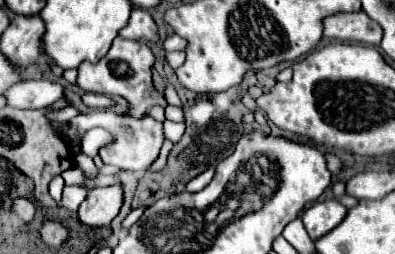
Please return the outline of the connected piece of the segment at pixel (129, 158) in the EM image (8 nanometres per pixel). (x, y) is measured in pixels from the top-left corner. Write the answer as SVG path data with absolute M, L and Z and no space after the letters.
M91 112L91 114L79 114L77 118L71 120L81 134L85 134L91 128L102 127L115 136L115 142L109 144L109 148L103 148L99 156L103 158L105 164L113 164L121 170L131 170L131 172L145 172L159 156L161 144L163 144L163 124L153 120L151 116L145 116L141 120L133 120L133 117L125 116L116 112Z

